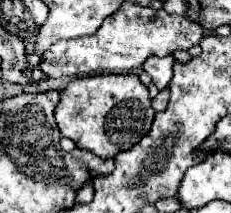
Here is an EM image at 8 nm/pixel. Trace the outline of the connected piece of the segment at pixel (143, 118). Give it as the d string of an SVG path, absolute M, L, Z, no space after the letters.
M101 74L101 76L75 78L61 92L61 102L55 110L55 120L57 120L61 134L65 138L71 138L77 144L77 148L93 152L99 158L115 158L119 152L135 146L151 130L153 116L155 116L155 110L151 108L147 86L141 84L141 80L135 74L117 74L117 76Z

